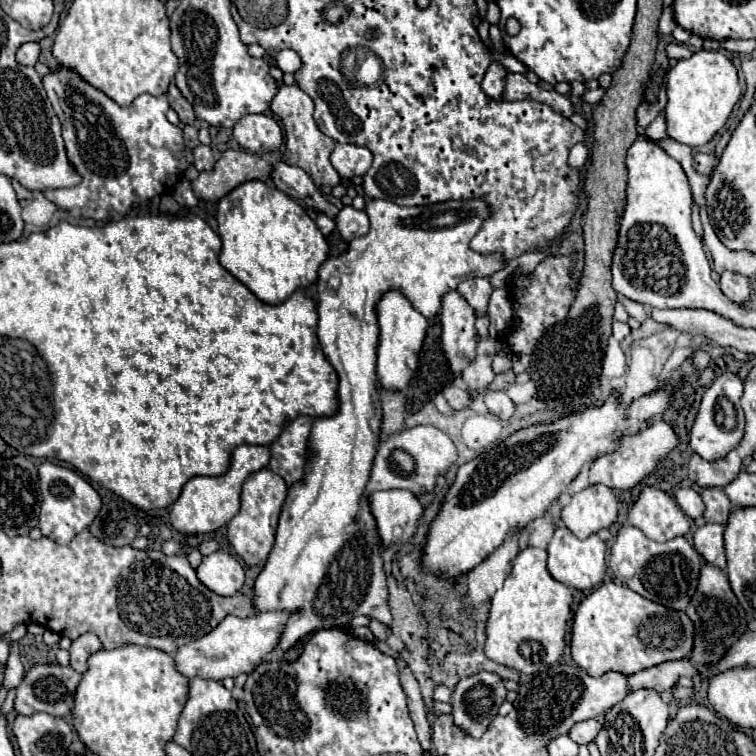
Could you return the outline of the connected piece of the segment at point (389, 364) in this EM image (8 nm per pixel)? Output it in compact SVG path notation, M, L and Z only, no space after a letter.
M389 289L377 301L377 325L379 325L379 345L377 345L377 377L385 389L405 391L413 371L417 367L417 355L427 333L427 319L407 301L407 297L395 289Z

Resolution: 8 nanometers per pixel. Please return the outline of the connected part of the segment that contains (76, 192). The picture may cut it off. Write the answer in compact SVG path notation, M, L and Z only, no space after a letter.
M75 69L49 71L51 87L45 87L63 127L67 159L81 175L81 183L69 189L45 189L43 195L57 207L81 209L83 217L107 221L109 215L125 215L131 205L165 193L191 165L183 143L183 131L165 117L167 95L139 95L129 107L119 107L103 91L83 81Z

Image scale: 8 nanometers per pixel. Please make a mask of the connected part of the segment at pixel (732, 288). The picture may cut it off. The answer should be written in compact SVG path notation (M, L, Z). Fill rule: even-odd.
M721 273L721 279L719 279L719 285L721 285L721 291L735 303L743 305L749 295L751 295L751 289L749 289L749 281L747 277L743 277L741 273Z

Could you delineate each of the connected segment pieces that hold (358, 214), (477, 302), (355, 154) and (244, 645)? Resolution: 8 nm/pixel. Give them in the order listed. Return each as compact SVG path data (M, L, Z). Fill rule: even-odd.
M343 207L335 219L337 231L345 241L361 237L369 231L369 217L365 211L357 211L355 207Z
M473 277L473 279L461 281L457 289L469 301L469 305L475 309L477 315L487 313L487 301L489 301L489 295L493 291L487 277Z
M337 143L333 153L331 153L331 163L337 169L341 177L355 177L355 175L365 175L367 169L371 167L373 155L367 147L357 147L357 145L341 145Z
M287 609L263 611L263 613L255 613L251 617L227 615L211 633L191 641L189 645L183 645L175 653L177 669L189 679L201 677L201 679L223 681L225 677L235 679L241 673L249 675L259 663L265 661L265 657L273 649L277 649L279 637L283 635L283 629L291 615L293 615L293 611L287 611Z

